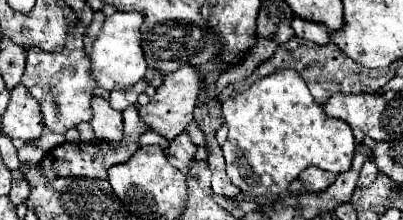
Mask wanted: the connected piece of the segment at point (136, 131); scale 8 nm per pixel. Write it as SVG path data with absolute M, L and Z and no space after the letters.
M129 106L122 112L124 122L124 134L122 142L106 142L106 146L98 144L72 144L64 142L50 152L46 152L44 160L40 162L42 176L44 178L70 178L70 176L86 176L86 178L106 178L108 168L128 162L134 153L140 148L140 136L144 132L150 132L150 126L142 122L142 116L138 114L135 106Z

